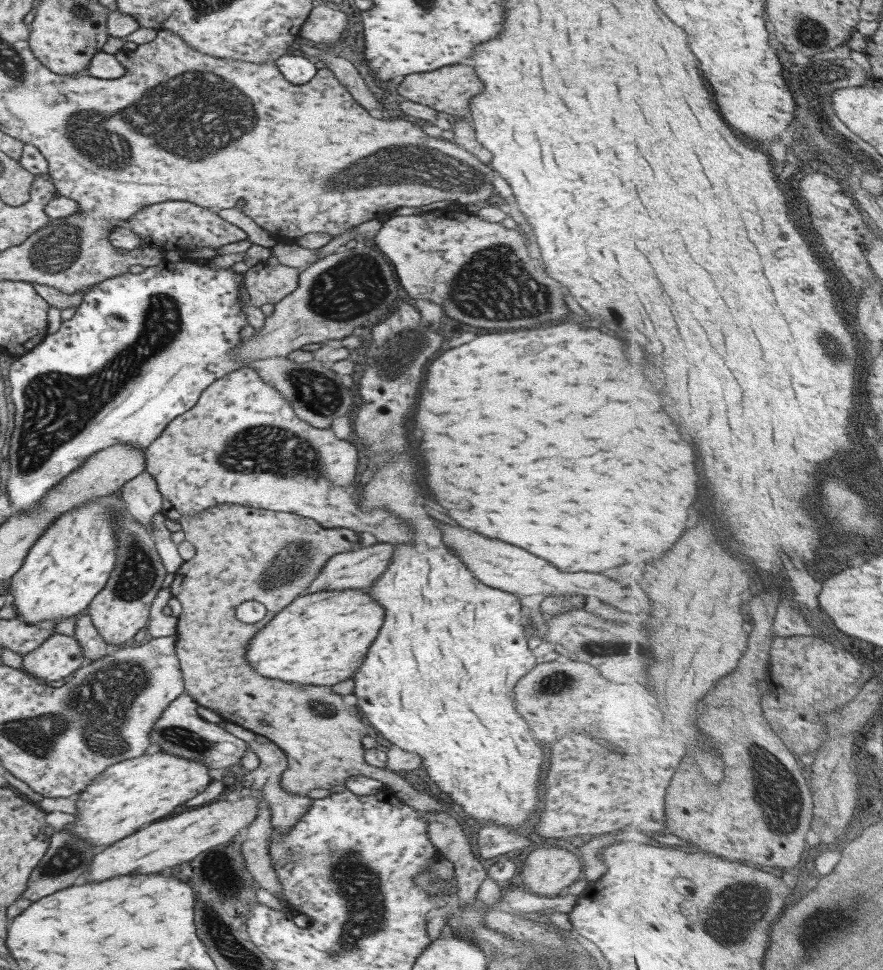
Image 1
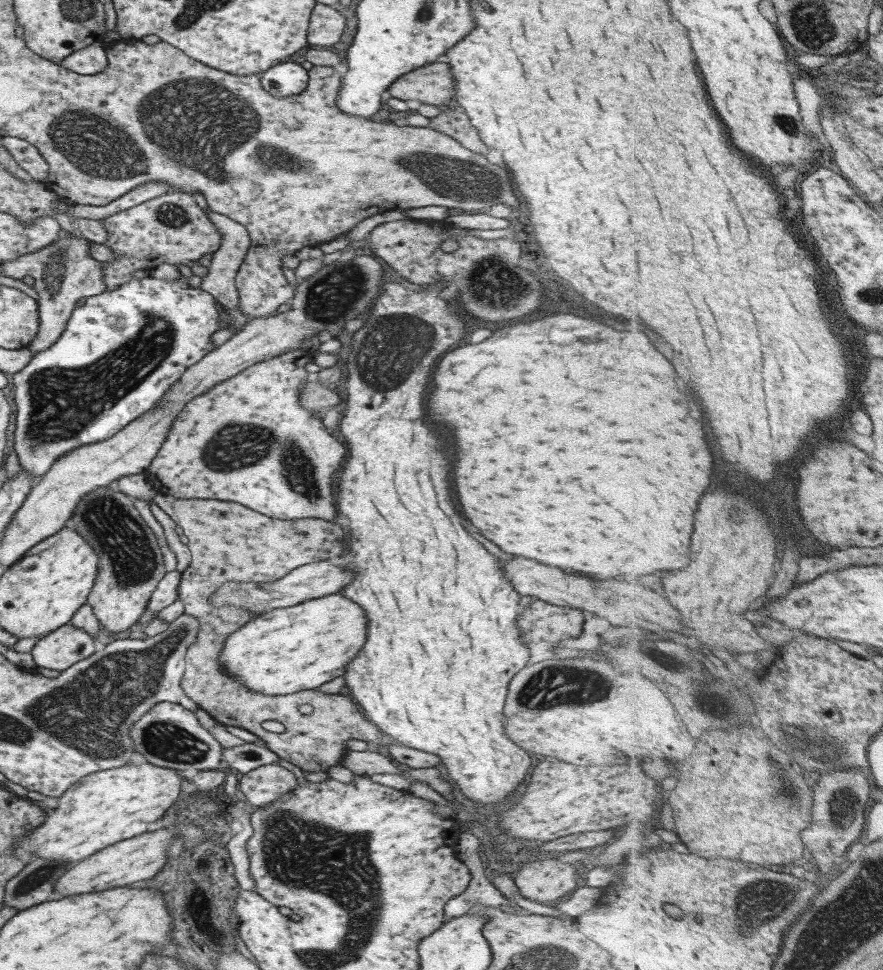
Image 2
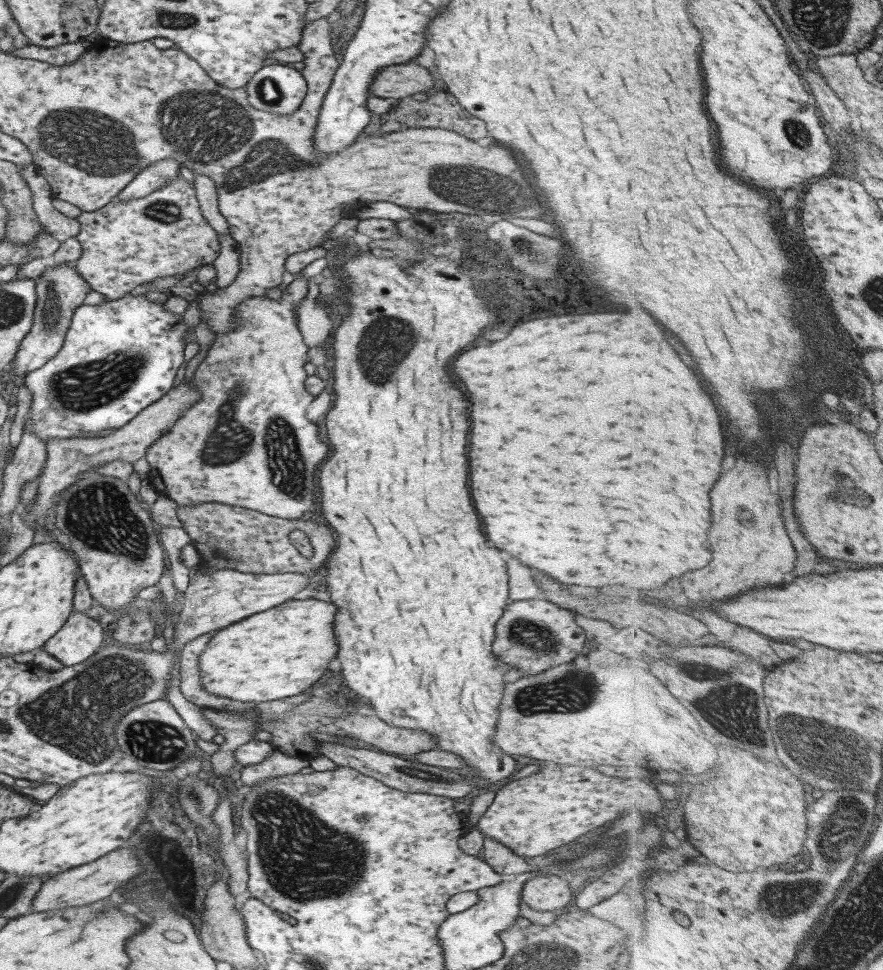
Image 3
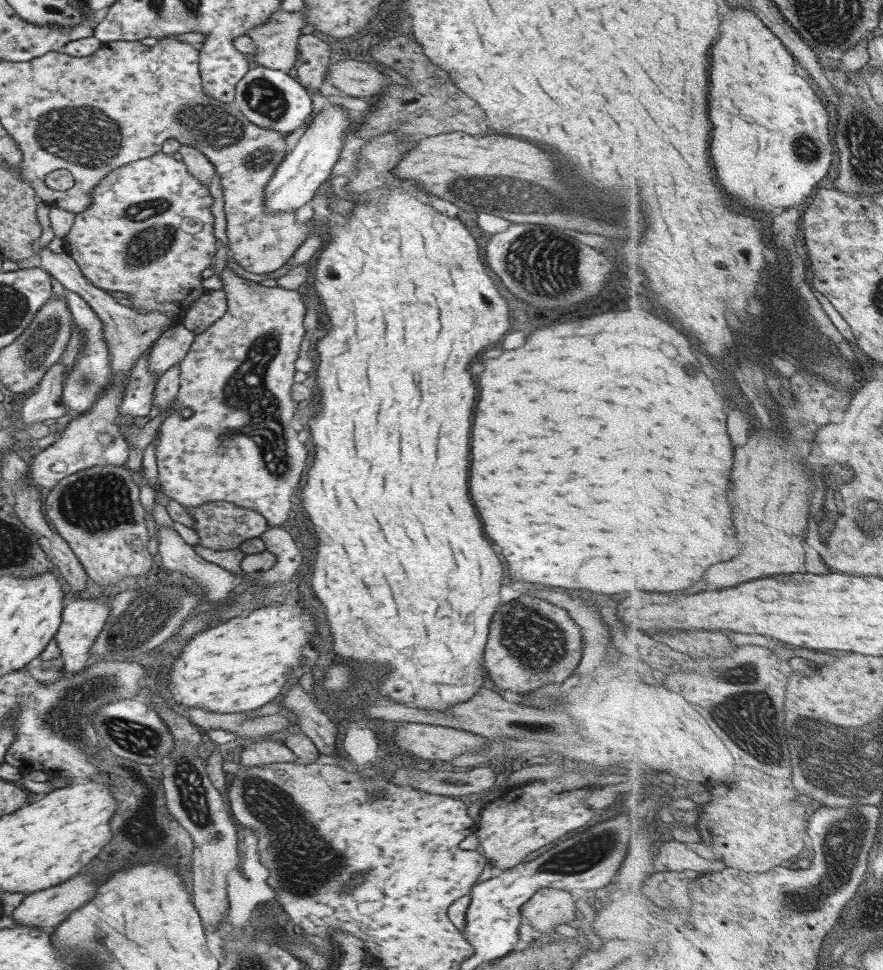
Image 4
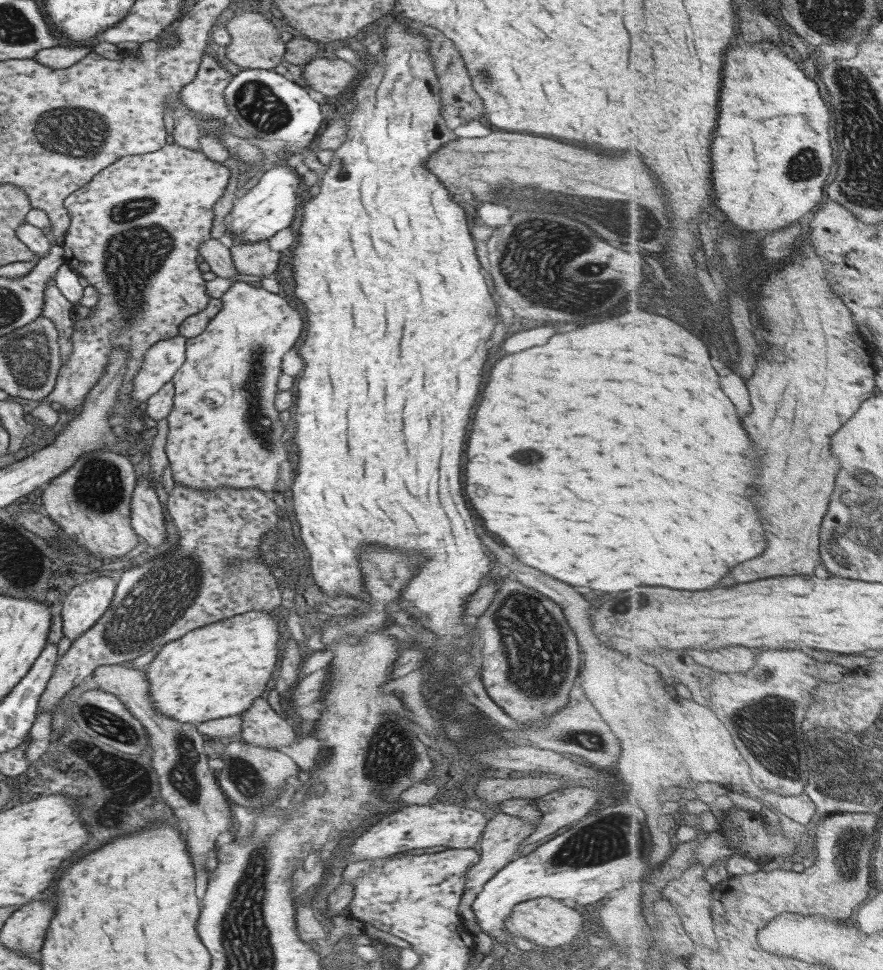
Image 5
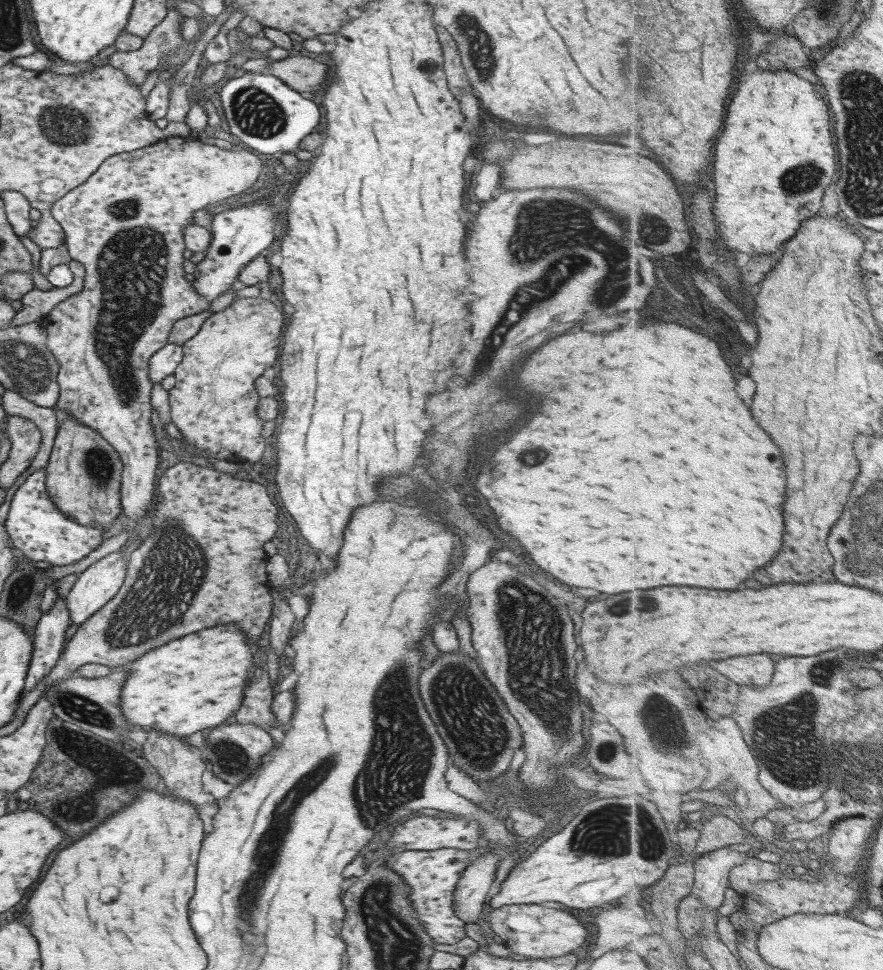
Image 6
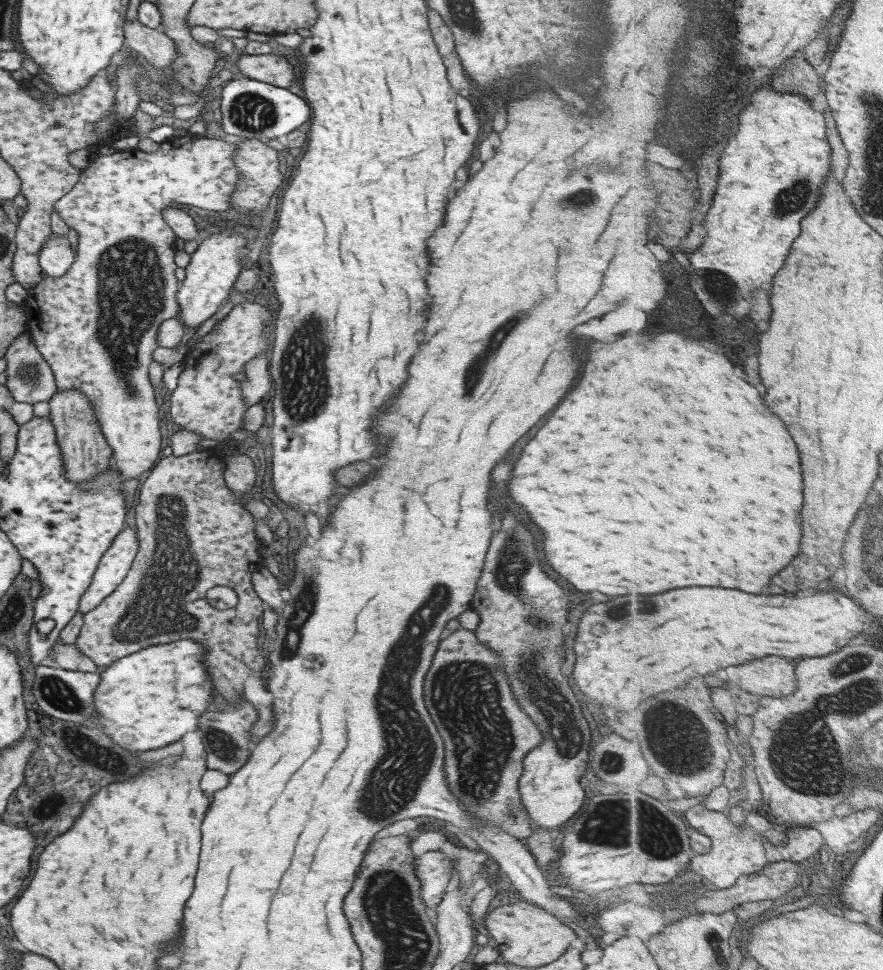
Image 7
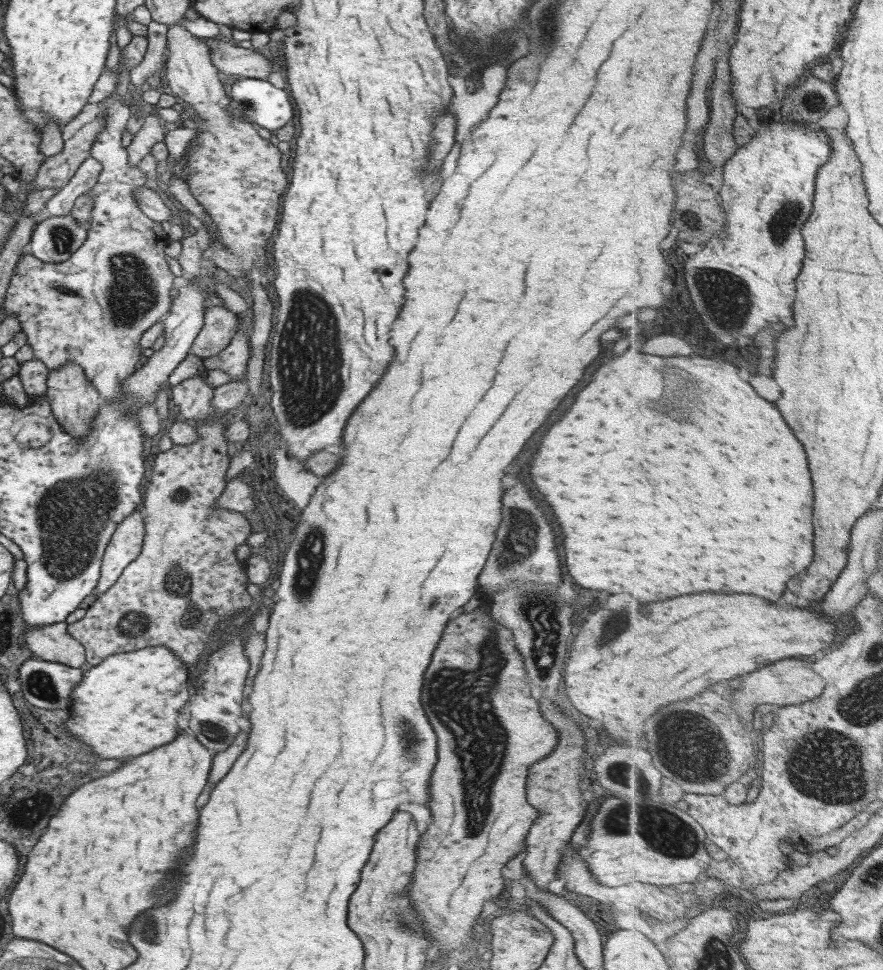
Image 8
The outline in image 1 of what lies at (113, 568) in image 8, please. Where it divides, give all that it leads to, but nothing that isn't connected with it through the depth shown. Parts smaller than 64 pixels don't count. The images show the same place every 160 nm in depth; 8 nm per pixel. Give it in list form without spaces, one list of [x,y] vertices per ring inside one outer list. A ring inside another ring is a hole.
[[[58,634],[49,636],[45,642],[41,642],[41,646],[21,658],[23,672],[37,678],[37,682],[61,680],[84,663],[83,651],[76,640]]]

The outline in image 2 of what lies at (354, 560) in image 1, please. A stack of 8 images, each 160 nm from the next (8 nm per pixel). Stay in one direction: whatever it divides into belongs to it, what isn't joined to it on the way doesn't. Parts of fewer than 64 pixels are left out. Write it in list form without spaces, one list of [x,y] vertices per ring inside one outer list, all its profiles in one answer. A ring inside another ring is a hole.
[[[328,558],[327,560],[302,564],[300,567],[293,568],[292,571],[285,573],[285,576],[282,576],[280,579],[261,586],[254,586],[253,583],[225,583],[223,587],[219,587],[212,594],[210,602],[215,605],[231,604],[258,615],[273,609],[295,606],[305,600],[339,592],[352,581],[351,577],[353,575],[354,572],[350,572],[348,568],[340,565],[337,558]]]

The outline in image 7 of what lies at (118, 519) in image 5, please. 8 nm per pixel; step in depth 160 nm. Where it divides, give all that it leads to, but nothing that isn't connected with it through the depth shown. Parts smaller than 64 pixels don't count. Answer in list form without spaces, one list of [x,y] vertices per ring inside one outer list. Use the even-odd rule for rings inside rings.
[[[78,390],[55,391],[48,400],[48,418],[52,424],[54,438],[62,454],[64,475],[72,483],[84,483],[87,479],[98,477],[100,472],[111,467],[112,449],[106,443],[99,424],[97,424],[91,403]]]

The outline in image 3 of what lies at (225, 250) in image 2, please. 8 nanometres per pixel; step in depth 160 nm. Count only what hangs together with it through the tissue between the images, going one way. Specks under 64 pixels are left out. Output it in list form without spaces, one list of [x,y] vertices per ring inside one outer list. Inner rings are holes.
[[[193,174],[194,195],[200,214],[217,234],[228,234],[228,223],[218,211],[218,194],[213,180],[203,174]]]

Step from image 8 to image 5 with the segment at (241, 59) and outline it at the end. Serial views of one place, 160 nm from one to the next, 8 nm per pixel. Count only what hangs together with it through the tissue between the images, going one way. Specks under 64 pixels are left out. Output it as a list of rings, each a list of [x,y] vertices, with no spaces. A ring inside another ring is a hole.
[[[338,57],[332,59],[313,58],[302,66],[306,86],[323,94],[325,97],[332,97],[347,90],[353,80],[357,78],[360,68],[353,62],[343,61]]]

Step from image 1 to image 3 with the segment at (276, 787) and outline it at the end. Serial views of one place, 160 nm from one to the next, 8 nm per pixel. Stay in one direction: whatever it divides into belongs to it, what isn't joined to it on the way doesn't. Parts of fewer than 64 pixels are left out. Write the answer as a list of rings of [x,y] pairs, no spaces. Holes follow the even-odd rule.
[[[275,750],[264,759],[253,766],[242,766],[239,780],[243,785],[252,787],[268,778],[297,773],[302,768],[309,766],[308,760],[301,760],[302,758],[289,756]]]

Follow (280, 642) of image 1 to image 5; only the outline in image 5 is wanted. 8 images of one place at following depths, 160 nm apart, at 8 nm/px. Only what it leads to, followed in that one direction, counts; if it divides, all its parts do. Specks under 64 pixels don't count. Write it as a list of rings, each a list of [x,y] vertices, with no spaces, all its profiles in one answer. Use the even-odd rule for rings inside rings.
[[[275,611],[244,612],[217,622],[206,624],[187,632],[178,640],[163,644],[157,654],[143,669],[151,697],[152,708],[159,714],[177,722],[207,722],[215,718],[225,718],[241,714],[249,708],[255,698],[261,698],[271,672],[277,662],[277,636],[281,627],[277,626]]]

